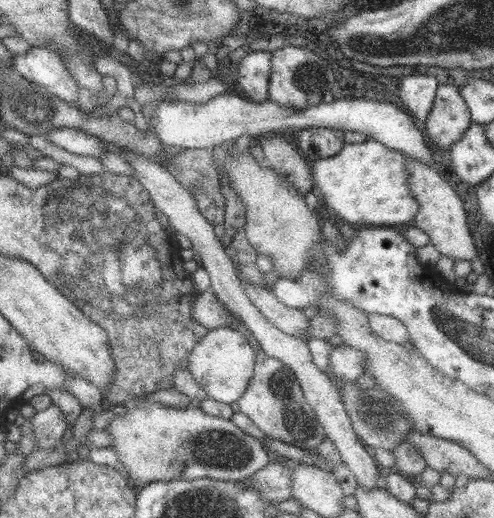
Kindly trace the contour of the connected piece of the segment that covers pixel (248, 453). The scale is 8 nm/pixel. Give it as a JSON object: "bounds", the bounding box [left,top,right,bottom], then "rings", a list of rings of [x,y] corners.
{"bounds":[105,399,274,489],"rings":[[[145,399],[134,405],[128,405],[125,415],[117,415],[107,425],[105,431],[113,436],[110,448],[117,452],[125,472],[129,474],[128,482],[136,489],[145,487],[150,482],[177,479],[195,480],[207,477],[213,480],[245,481],[274,458],[263,446],[262,441],[241,430],[232,419],[205,414],[200,406],[189,406],[185,409],[169,408]]]}

